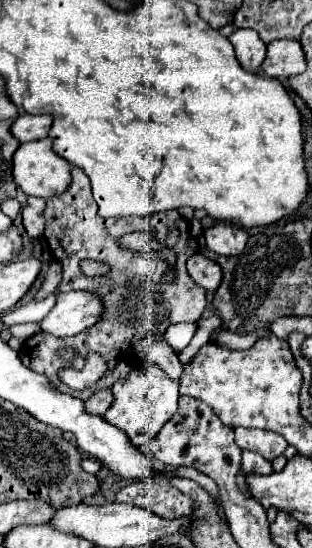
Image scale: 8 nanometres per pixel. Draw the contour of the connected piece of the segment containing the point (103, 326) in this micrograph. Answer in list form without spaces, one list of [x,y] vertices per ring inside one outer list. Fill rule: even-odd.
[[[72,168],[72,184],[66,192],[66,196],[58,196],[54,200],[48,200],[46,210],[46,240],[56,256],[56,260],[62,264],[62,282],[58,286],[60,292],[70,292],[70,290],[88,290],[94,292],[104,310],[100,320],[80,332],[78,336],[70,338],[52,338],[46,332],[38,332],[30,336],[20,350],[20,360],[34,372],[44,374],[54,386],[58,386],[60,392],[68,392],[70,388],[64,386],[58,378],[60,368],[66,366],[66,360],[58,358],[60,348],[74,348],[76,358],[68,362],[68,366],[84,366],[84,358],[88,352],[98,352],[106,358],[108,362],[108,374],[92,388],[76,392],[70,390],[70,396],[78,396],[80,400],[88,400],[94,392],[102,388],[112,388],[112,384],[128,372],[139,369],[142,366],[142,359],[137,359],[132,353],[132,344],[142,342],[148,336],[154,336],[158,340],[164,340],[166,328],[176,322],[198,322],[204,308],[206,308],[206,290],[194,284],[194,280],[186,272],[186,260],[198,252],[198,242],[190,234],[188,220],[178,214],[178,210],[166,210],[154,216],[146,218],[102,218],[96,212],[96,204],[90,192],[90,180],[80,168]],[[136,230],[148,230],[158,236],[162,244],[168,244],[178,254],[176,262],[176,280],[174,282],[164,282],[164,276],[170,272],[170,266],[156,256],[154,252],[146,254],[134,254],[126,252],[118,246],[118,238],[136,232]],[[82,260],[96,260],[102,264],[110,266],[110,272],[106,276],[86,276],[80,270]],[[122,362],[122,368],[118,366]]]

